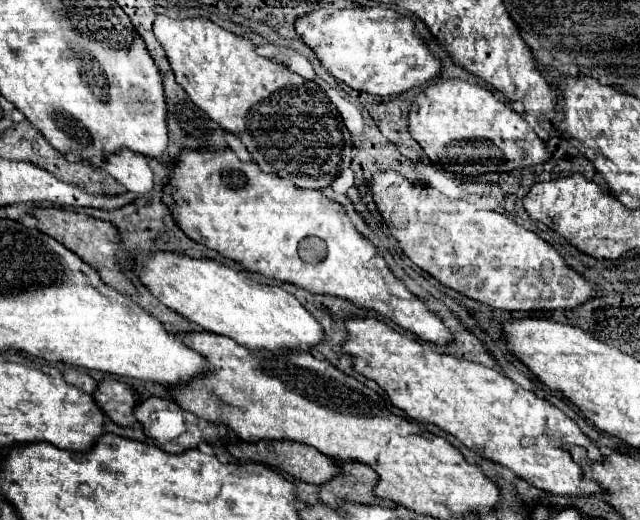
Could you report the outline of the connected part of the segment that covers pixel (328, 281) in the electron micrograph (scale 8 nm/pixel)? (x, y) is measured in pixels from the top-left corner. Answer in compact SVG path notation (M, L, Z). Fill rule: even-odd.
M224 149L222 153L182 153L182 161L170 167L170 185L174 187L174 219L178 227L190 239L218 251L222 257L236 261L252 273L256 271L264 277L292 283L310 293L340 297L356 307L372 309L378 315L392 319L402 329L412 331L422 341L432 343L436 349L444 349L454 343L454 333L444 325L444 321L428 309L424 299L410 293L404 281L388 269L380 251L352 225L344 207L324 197L322 191L300 189L288 179L260 171L254 161L242 163L232 149Z

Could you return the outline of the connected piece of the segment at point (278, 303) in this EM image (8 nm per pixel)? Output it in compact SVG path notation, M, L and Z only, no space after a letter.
M150 253L138 255L134 269L160 303L210 333L234 339L248 351L310 351L326 339L318 319L294 295L276 285L256 283L252 277L212 259Z

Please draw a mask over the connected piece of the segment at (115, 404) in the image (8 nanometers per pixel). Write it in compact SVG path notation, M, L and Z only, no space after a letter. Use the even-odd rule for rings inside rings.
M104 379L98 385L94 399L114 423L122 427L134 427L138 423L134 417L134 407L138 405L138 399L134 389L130 389L126 383L116 379Z

